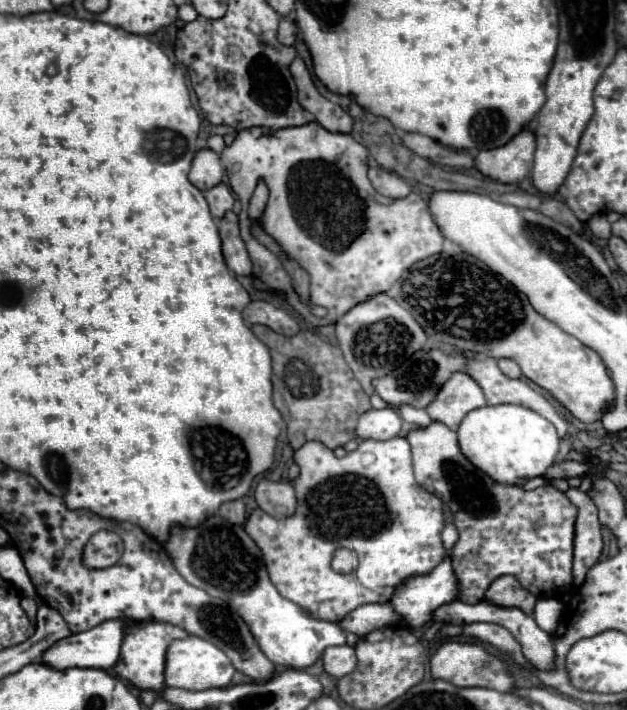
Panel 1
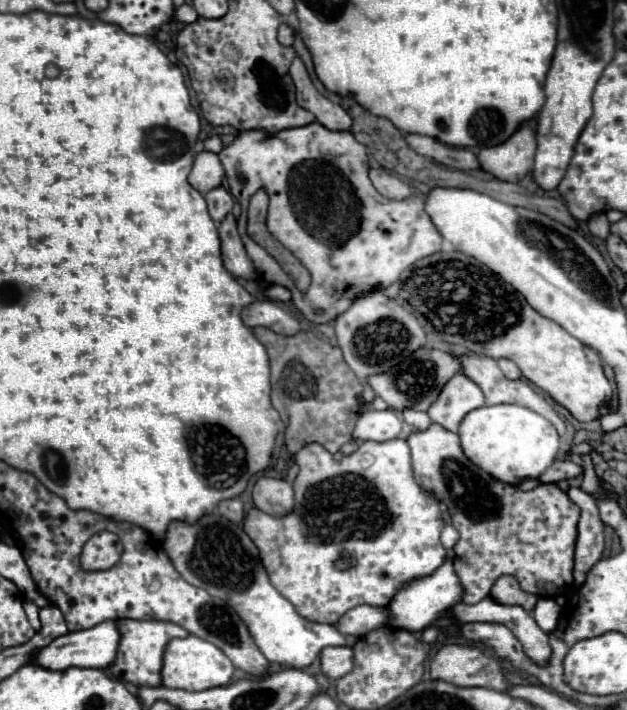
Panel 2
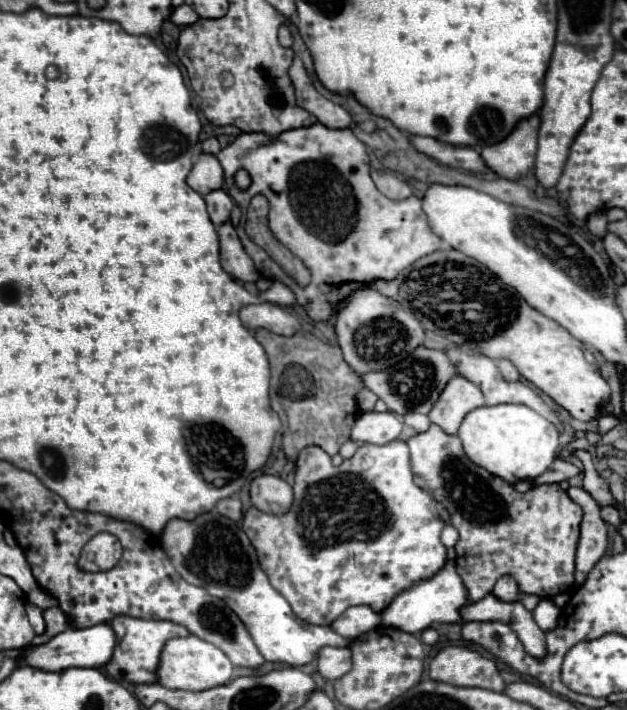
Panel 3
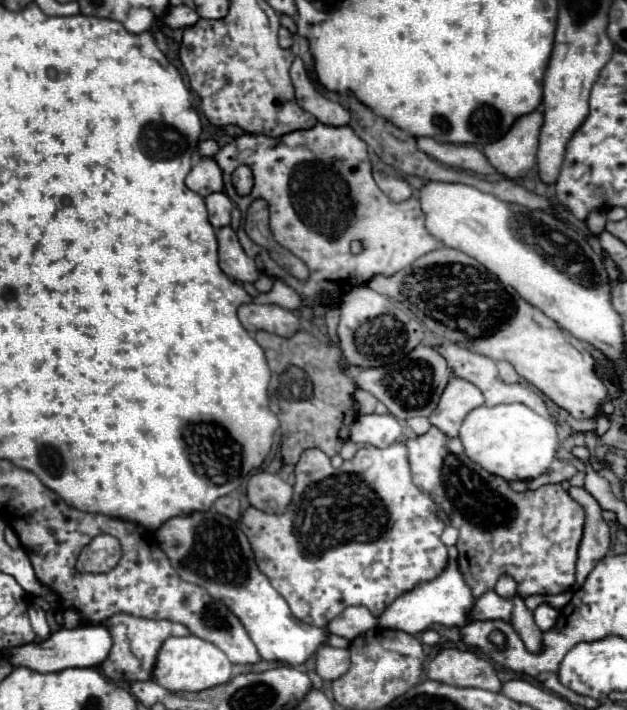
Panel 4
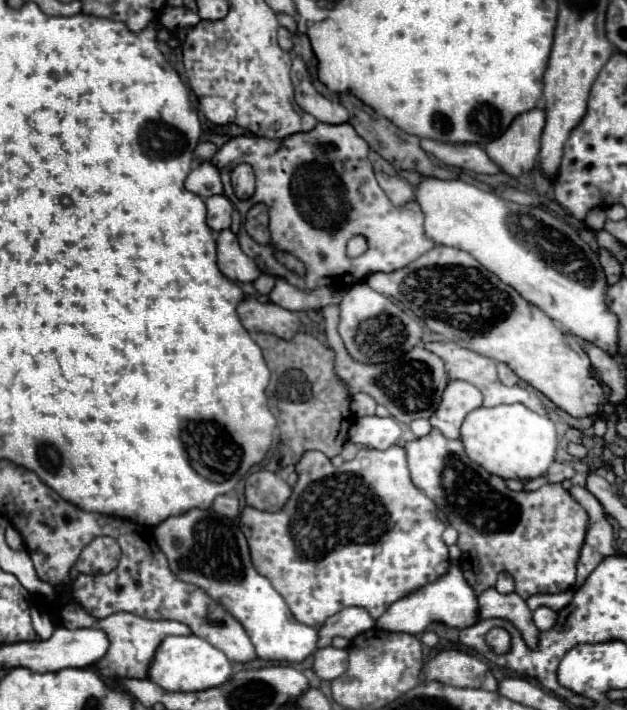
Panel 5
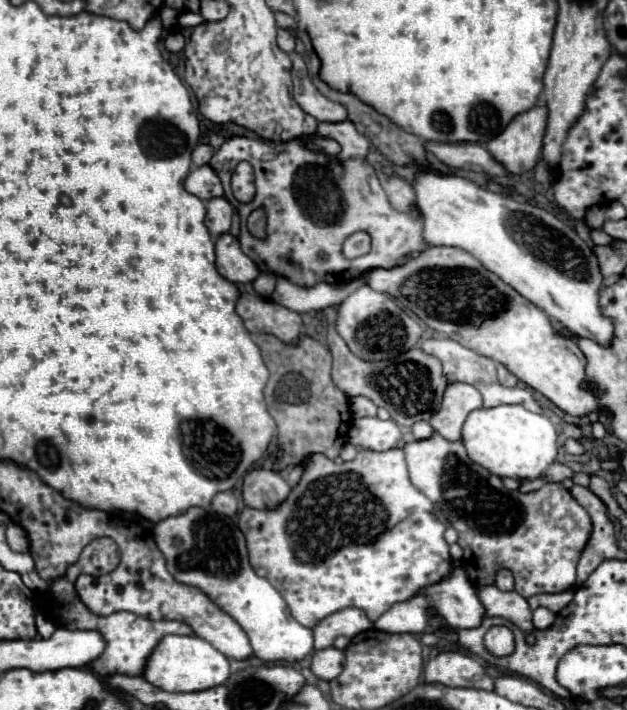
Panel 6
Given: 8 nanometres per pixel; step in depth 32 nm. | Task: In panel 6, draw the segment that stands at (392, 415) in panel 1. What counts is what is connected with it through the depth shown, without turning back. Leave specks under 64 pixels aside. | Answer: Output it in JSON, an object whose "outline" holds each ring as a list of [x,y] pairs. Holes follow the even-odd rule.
{"outline":[[[360,418],[352,424],[348,438],[358,448],[368,450],[388,450],[400,444],[402,430],[394,420],[380,418]]]}

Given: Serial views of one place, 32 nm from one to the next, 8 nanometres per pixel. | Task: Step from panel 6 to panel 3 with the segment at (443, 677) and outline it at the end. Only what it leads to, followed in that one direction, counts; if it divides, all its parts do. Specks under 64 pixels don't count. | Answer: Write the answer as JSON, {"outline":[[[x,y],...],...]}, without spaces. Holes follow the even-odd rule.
{"outline":[[[446,646],[442,648],[430,662],[430,678],[436,682],[446,682],[446,684],[456,684],[456,686],[478,686],[478,688],[488,688],[494,692],[502,692],[506,688],[498,664],[494,658],[482,656],[478,650],[464,648],[464,646]]]}

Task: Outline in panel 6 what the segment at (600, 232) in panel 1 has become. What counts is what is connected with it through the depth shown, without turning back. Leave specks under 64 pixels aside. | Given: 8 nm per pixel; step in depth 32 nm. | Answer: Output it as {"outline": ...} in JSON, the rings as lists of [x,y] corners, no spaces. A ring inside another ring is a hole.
{"outline":[[[592,206],[592,208],[586,212],[586,218],[584,218],[586,226],[592,228],[592,230],[594,230],[594,228],[602,228],[604,220],[606,220],[606,216],[604,216],[604,208],[602,208],[602,206]]]}

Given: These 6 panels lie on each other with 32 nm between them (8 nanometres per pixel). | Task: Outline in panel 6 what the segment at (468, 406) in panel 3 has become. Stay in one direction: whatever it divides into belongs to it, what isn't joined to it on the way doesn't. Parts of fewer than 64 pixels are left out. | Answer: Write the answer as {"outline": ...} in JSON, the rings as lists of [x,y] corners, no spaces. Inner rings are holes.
{"outline":[[[452,382],[444,392],[440,410],[430,418],[430,424],[446,440],[460,440],[462,424],[466,416],[476,408],[482,408],[480,392],[470,384]]]}

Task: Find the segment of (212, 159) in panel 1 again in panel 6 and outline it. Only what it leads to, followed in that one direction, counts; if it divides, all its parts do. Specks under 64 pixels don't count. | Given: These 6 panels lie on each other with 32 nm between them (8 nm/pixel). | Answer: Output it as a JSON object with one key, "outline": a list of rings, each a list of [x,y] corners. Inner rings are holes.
{"outline":[[[204,164],[204,166],[194,168],[188,174],[188,178],[184,182],[184,188],[190,194],[198,196],[200,200],[210,200],[212,196],[222,196],[224,194],[222,192],[222,182],[220,182],[216,170],[210,164]]]}

